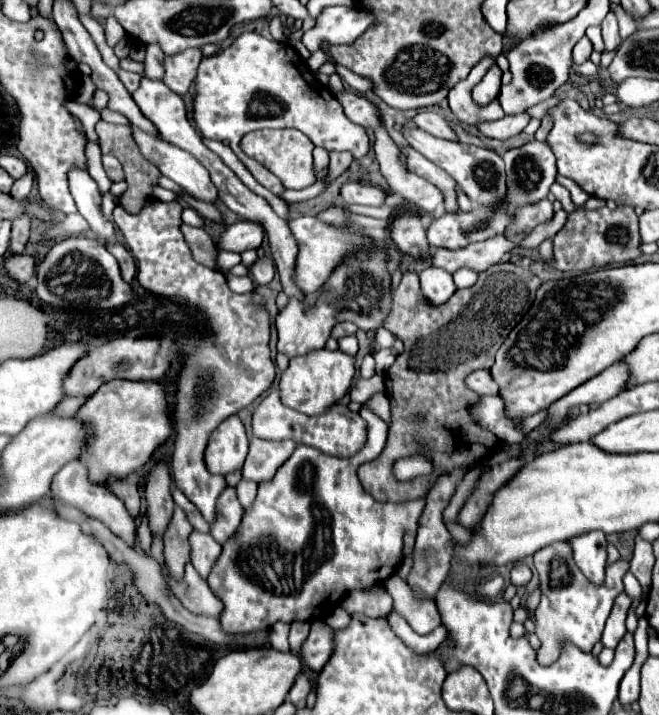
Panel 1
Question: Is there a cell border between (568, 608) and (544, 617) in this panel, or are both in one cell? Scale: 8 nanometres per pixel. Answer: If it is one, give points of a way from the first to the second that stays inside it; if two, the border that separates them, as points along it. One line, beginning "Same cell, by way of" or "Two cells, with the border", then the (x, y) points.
Same cell, by way of (558, 617)

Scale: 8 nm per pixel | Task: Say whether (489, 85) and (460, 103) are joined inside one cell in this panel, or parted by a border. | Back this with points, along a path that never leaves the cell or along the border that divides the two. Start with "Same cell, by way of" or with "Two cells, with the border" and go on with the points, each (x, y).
Two cells, with the border (496, 64), (473, 87), (471, 95), (475, 103), (482, 106), (498, 100)

